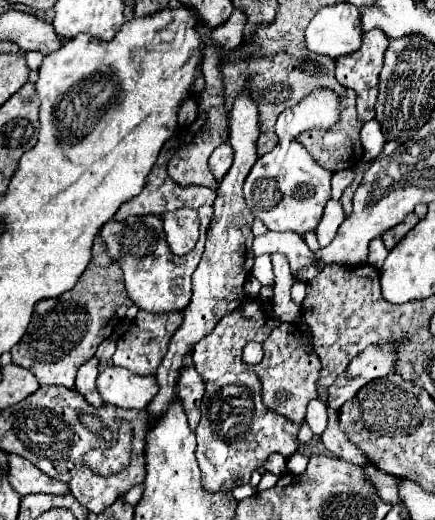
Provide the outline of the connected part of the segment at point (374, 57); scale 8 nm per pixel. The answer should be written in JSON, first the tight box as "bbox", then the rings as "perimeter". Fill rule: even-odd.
{"bbox":[336,28,388,114],"perimeter":[[[374,28],[370,32],[364,32],[362,48],[358,52],[340,56],[336,62],[336,80],[340,84],[344,84],[346,88],[356,90],[358,108],[372,108],[372,114],[374,114],[374,104],[376,104],[376,96],[378,96],[378,76],[380,76],[380,68],[384,66],[386,48],[388,48],[388,38],[384,36],[384,32]]]}

